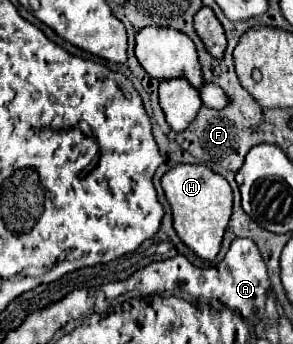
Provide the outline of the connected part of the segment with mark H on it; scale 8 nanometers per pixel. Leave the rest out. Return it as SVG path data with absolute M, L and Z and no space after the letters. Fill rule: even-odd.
M174 165L162 177L162 189L172 209L178 239L202 261L212 261L220 251L224 229L232 215L232 189L224 177L204 165Z

